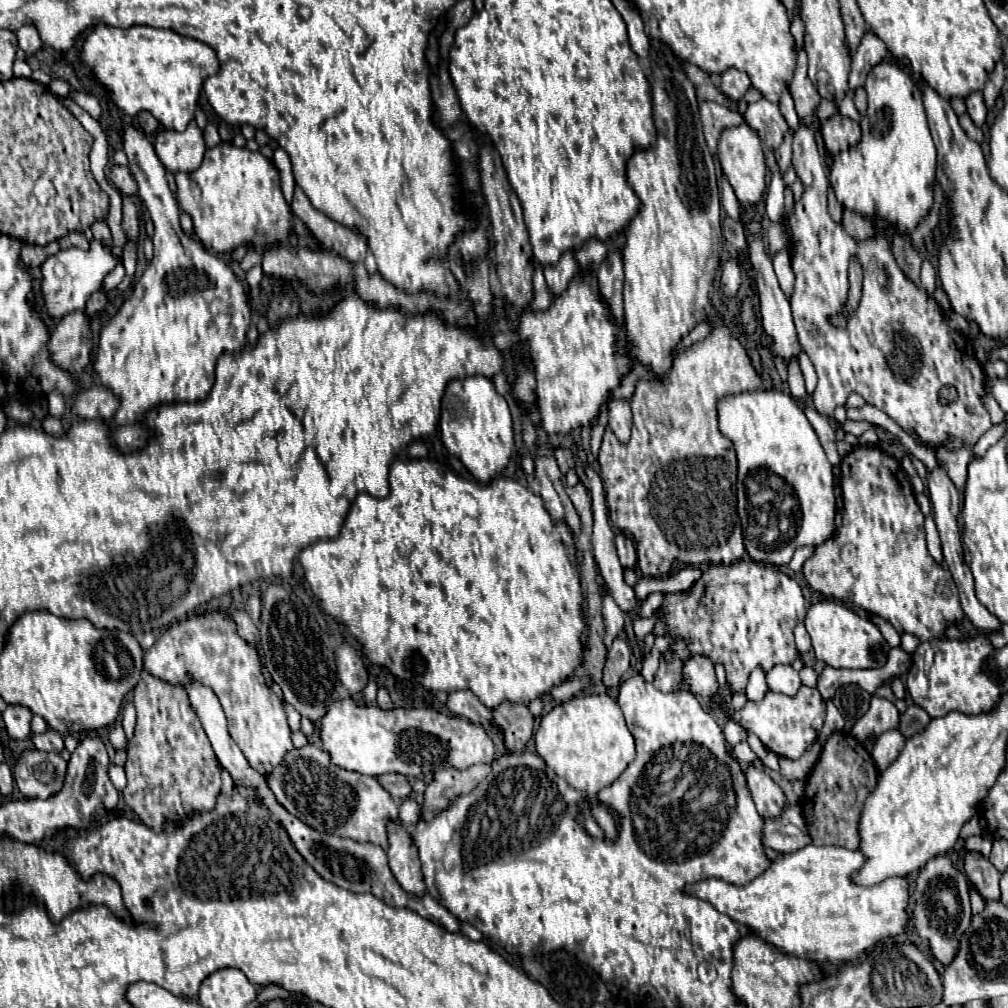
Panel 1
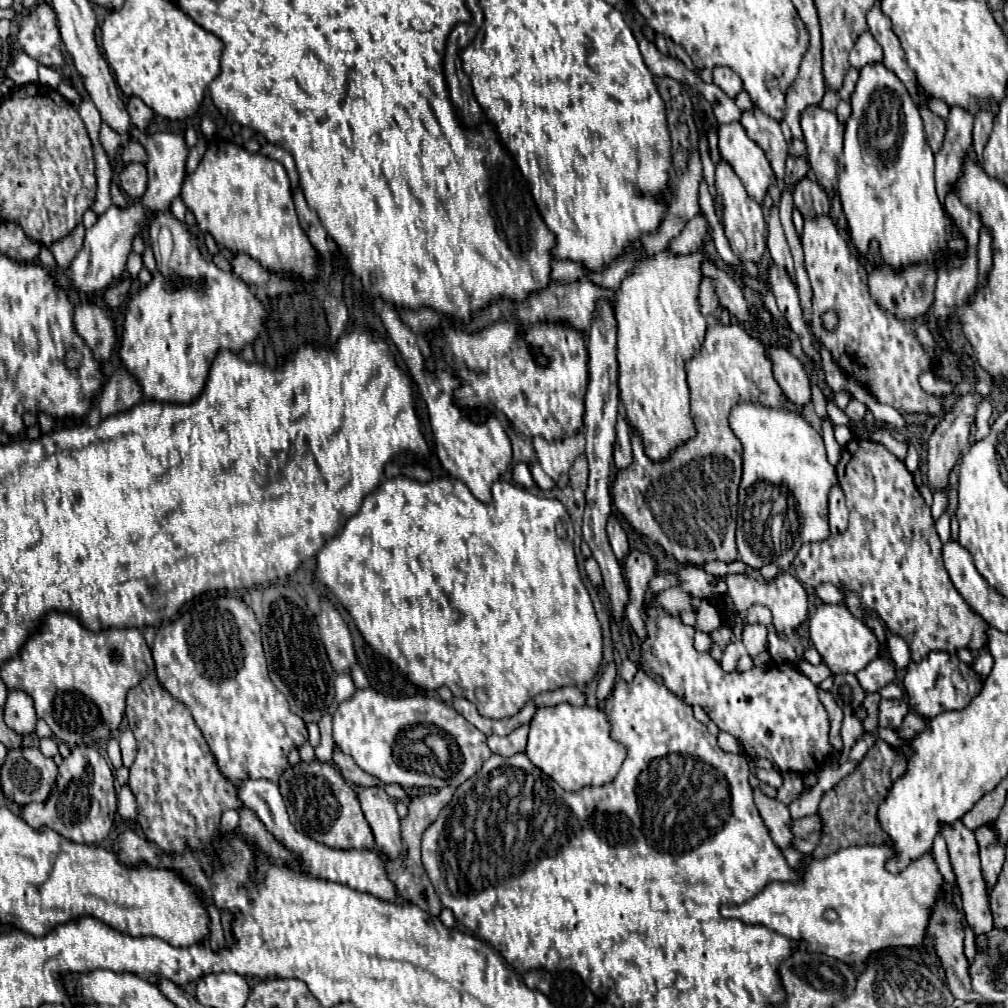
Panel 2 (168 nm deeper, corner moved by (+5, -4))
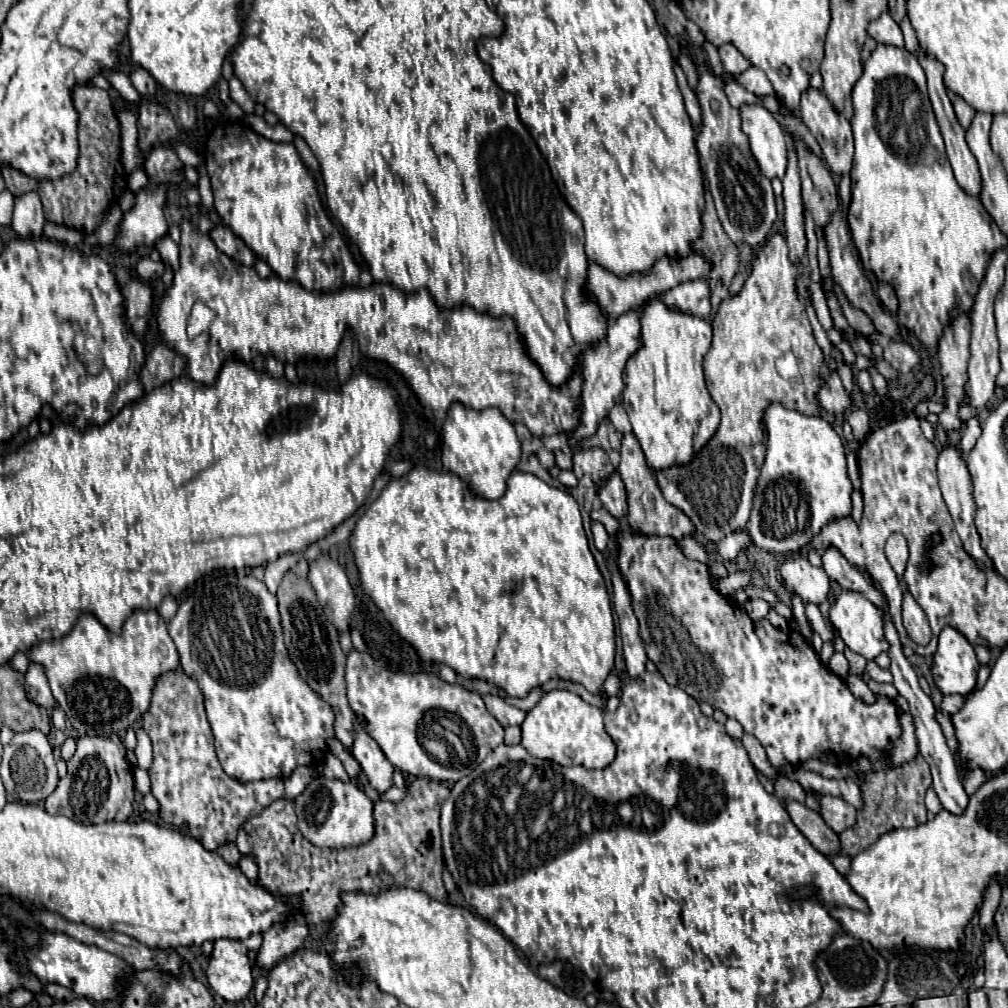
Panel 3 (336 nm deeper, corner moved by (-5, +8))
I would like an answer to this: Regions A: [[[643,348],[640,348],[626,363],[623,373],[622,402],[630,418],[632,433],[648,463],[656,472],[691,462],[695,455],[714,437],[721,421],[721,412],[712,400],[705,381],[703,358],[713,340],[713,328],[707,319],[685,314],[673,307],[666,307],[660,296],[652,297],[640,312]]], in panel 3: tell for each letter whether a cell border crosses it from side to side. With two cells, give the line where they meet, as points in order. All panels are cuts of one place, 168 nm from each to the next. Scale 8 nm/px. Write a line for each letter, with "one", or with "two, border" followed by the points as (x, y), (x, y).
A: one

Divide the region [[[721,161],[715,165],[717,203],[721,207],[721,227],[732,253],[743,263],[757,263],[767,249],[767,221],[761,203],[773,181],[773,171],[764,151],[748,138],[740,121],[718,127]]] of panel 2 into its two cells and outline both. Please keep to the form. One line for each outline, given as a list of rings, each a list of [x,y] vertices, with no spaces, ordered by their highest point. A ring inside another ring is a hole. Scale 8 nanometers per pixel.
[[[740,121],[722,124],[717,131],[721,161],[734,169],[748,195],[762,203],[773,181],[773,171],[764,151],[748,138]]]
[[[720,161],[715,165],[715,185],[717,203],[721,207],[721,227],[728,239],[732,253],[743,263],[757,263],[767,249],[767,221],[763,216],[761,203],[753,200],[744,189],[742,181],[734,173],[730,164]]]

